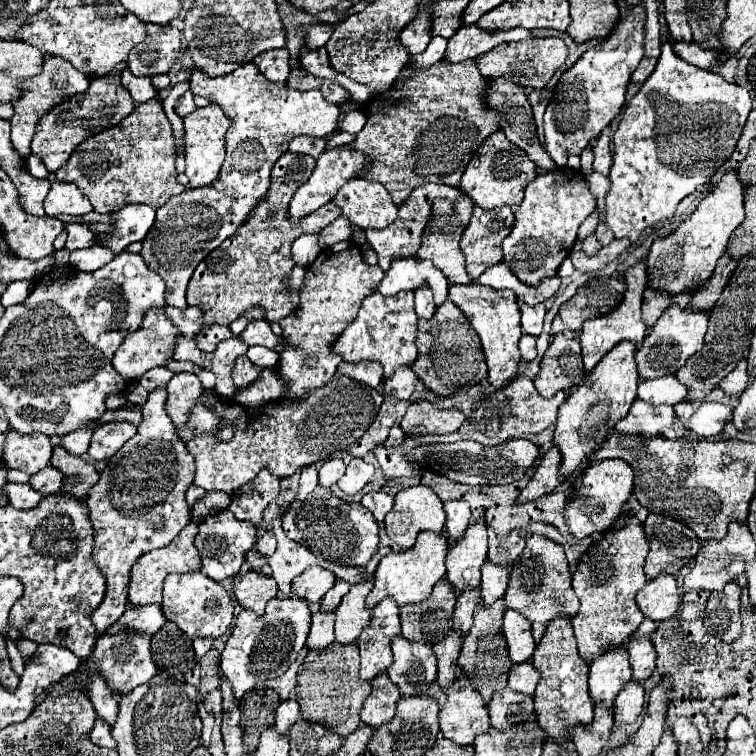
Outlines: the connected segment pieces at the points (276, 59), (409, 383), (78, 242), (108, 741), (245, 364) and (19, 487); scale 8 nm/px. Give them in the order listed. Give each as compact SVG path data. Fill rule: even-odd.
M287 48L261 52L261 56L257 56L253 60L255 60L255 66L261 70L261 74L267 80L271 80L271 82L287 82L289 72L291 72L291 62L289 62Z
M401 368L391 378L383 380L381 390L383 390L385 396L397 398L397 400L409 400L411 394L413 394L415 382L417 382L417 376L413 374L413 370L411 368Z
M65 224L65 230L69 232L69 238L67 238L67 248L89 248L89 246L93 246L95 242L93 242L93 238L95 238L95 234L87 228L87 226L83 226L83 224Z
M101 718L95 720L95 726L91 730L91 740L97 744L97 746L107 746L107 748L113 748L117 746L113 736L111 736L111 728L105 726L105 722L101 722Z
M239 356L239 358L235 360L235 368L233 368L233 382L235 382L235 388L237 388L237 390L247 388L251 382L255 382L255 380L261 376L263 370L265 370L265 368L255 366L253 362L249 362L249 358Z
M7 484L3 490L5 490L11 506L17 510L29 510L43 500L43 496L37 494L29 484Z

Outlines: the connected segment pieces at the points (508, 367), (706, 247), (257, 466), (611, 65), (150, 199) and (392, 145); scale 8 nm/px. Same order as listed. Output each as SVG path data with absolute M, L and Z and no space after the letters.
M471 282L465 286L451 286L449 300L457 304L457 308L471 322L473 330L479 334L485 362L489 368L487 374L489 374L491 386L505 388L517 376L517 366L521 360L519 340L523 334L521 334L521 324L519 324L517 296L513 294L513 290L495 290L495 288Z
M725 172L721 182L713 192L709 192L697 210L665 240L655 240L647 256L647 278L653 290L663 290L669 294L695 292L709 282L717 260L727 248L727 240L733 230L745 218L743 212L743 184L735 172Z
M333 378L301 402L277 400L259 408L245 408L231 400L219 400L213 408L223 416L221 426L235 426L235 436L229 442L217 442L213 432L201 434L187 444L197 466L193 484L207 492L217 490L233 494L245 486L245 482L253 480L263 468L277 478L289 478L297 468L321 462L355 444L375 420L381 402L383 396L377 390L353 382L351 378Z
M641 4L627 8L611 34L589 48L567 72L561 74L553 98L545 110L545 150L557 166L565 166L569 154L581 154L593 138L621 112L633 70L643 58L645 10Z
M157 98L141 104L141 110L133 110L121 124L107 128L89 140L81 142L75 152L71 154L69 162L55 172L55 178L59 182L71 182L75 184L93 204L93 210L99 214L113 214L129 204L147 204L153 208L161 208L169 198L181 194L185 186L177 182L175 172L175 134L173 128L163 112L163 106Z
M441 60L425 70L413 72L407 72L407 68L403 68L391 90L387 90L385 94L377 94L363 104L367 122L355 136L355 140L351 144L343 144L343 148L353 148L369 158L367 168L363 168L359 176L381 182L391 194L395 206L401 206L415 188L429 182L459 186L459 178L481 142L501 128L501 112L489 108L487 104L489 86L491 82L479 74L473 60L463 60L457 64Z

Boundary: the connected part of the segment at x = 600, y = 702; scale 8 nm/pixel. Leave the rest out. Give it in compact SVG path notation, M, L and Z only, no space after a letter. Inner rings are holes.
M611 646L611 652L597 658L589 670L589 696L595 706L611 708L617 694L631 680L627 650Z

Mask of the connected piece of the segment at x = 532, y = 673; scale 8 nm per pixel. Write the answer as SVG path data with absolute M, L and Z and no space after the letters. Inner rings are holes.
M521 662L509 670L509 688L521 694L533 694L539 684L539 674L531 662Z

